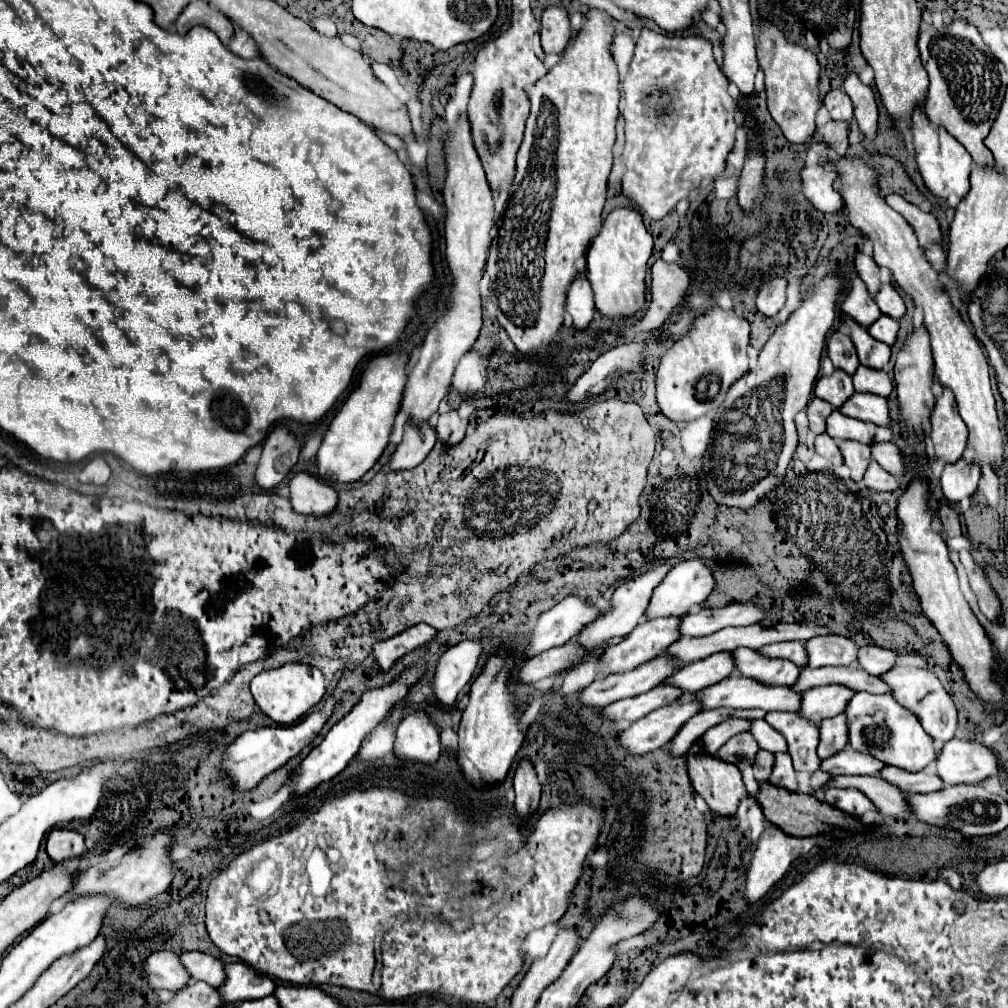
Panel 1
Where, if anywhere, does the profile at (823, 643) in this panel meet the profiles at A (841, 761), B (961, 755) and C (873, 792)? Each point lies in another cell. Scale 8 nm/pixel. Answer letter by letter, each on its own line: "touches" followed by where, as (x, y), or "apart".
A: apart
B: apart
C: apart

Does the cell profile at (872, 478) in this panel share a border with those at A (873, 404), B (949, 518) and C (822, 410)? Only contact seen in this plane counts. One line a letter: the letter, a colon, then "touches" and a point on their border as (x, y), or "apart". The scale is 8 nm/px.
A: apart
B: apart
C: apart

